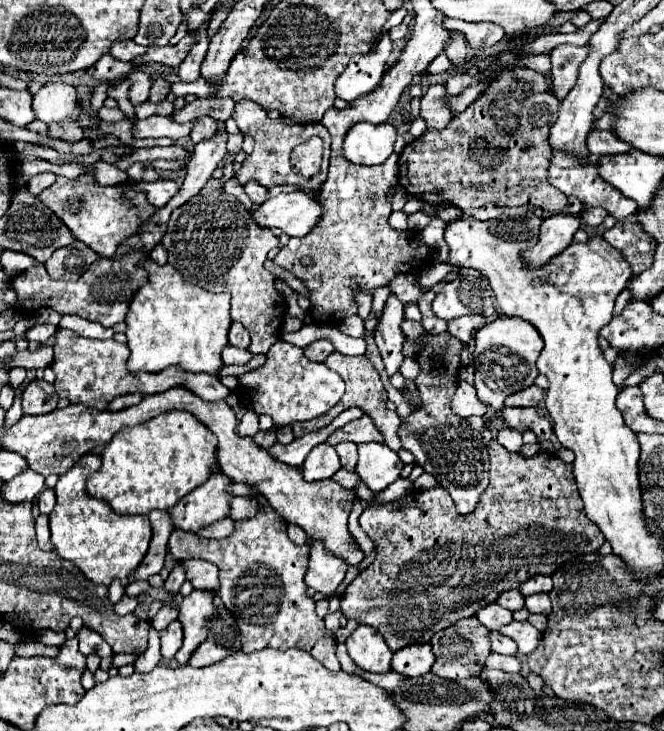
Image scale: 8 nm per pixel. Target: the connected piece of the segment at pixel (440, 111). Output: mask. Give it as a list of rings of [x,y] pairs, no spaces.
[[[434,84],[422,96],[420,116],[426,120],[428,128],[440,130],[452,120],[452,112],[448,112],[448,108],[444,108],[444,104],[440,104],[440,96],[444,96],[444,92],[446,92],[446,88],[442,84]]]

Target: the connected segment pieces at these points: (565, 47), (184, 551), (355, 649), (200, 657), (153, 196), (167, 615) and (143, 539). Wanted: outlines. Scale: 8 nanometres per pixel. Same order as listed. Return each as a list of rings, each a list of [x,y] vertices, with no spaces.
[[[560,44],[552,50],[552,86],[558,100],[564,100],[576,83],[578,69],[588,54],[586,46],[574,46],[574,44]]]
[[[270,506],[264,512],[258,512],[254,518],[238,520],[234,534],[224,540],[200,538],[196,532],[184,532],[176,528],[170,536],[168,550],[176,560],[202,558],[202,560],[214,562],[220,568],[220,592],[218,594],[238,622],[242,652],[250,654],[250,652],[264,650],[264,648],[274,648],[274,650],[302,648],[310,652],[316,660],[320,660],[326,668],[341,670],[336,656],[336,640],[332,632],[326,630],[324,620],[318,618],[318,614],[314,612],[314,600],[306,594],[308,586],[304,582],[304,574],[308,570],[308,546],[292,544],[292,540],[286,536],[286,520],[278,516]]]
[[[360,624],[346,638],[348,654],[354,664],[366,672],[388,672],[392,650],[386,646],[380,632],[372,626]]]
[[[206,640],[206,642],[202,642],[202,644],[196,648],[196,652],[192,654],[192,658],[190,658],[190,666],[204,668],[204,666],[208,666],[208,664],[216,664],[216,662],[224,660],[224,658],[230,656],[230,654],[232,654],[232,652],[230,652],[228,648],[218,646],[218,644]]]
[[[158,180],[158,182],[150,182],[150,184],[148,182],[140,182],[140,186],[146,192],[148,202],[154,204],[156,208],[166,206],[172,200],[172,196],[176,196],[176,192],[180,190],[178,184],[172,182],[172,180]]]
[[[164,604],[160,610],[158,610],[158,614],[150,620],[150,624],[152,624],[152,628],[156,630],[156,632],[160,632],[160,630],[164,630],[170,622],[174,622],[178,618],[178,608],[174,608],[172,604]]]
[[[90,452],[84,460],[78,460],[56,484],[56,506],[50,514],[52,544],[56,552],[74,562],[88,580],[94,584],[110,586],[112,580],[120,580],[124,586],[130,582],[130,574],[140,566],[150,546],[152,528],[148,516],[120,516],[104,500],[94,500],[86,494],[86,480],[100,468],[100,456]]]

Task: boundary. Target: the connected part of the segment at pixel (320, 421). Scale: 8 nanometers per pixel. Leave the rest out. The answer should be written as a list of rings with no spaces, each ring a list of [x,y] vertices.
[[[332,352],[332,354],[328,356],[328,360],[324,360],[324,364],[326,364],[330,370],[338,372],[338,374],[344,378],[344,382],[346,382],[346,394],[340,398],[340,402],[338,402],[334,408],[330,408],[330,412],[314,418],[314,420],[310,420],[310,422],[296,422],[296,424],[292,424],[294,436],[300,438],[300,436],[304,436],[306,432],[320,430],[320,428],[324,428],[326,424],[330,424],[330,420],[332,420],[334,416],[338,416],[340,412],[344,412],[344,410],[348,410],[348,408],[352,408],[352,406],[358,406],[358,408],[362,408],[362,410],[378,424],[378,428],[382,430],[382,434],[384,434],[384,438],[386,438],[386,446],[392,448],[394,452],[398,452],[398,450],[402,448],[400,438],[397,434],[401,421],[396,411],[386,408],[386,400],[388,400],[386,388],[384,388],[384,382],[382,382],[382,378],[380,378],[378,370],[374,368],[374,364],[372,364],[364,354],[362,354],[362,356],[346,356],[346,354],[340,354],[340,352]]]

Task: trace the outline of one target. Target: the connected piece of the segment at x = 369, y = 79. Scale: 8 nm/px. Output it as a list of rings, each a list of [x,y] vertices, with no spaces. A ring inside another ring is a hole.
[[[388,34],[380,38],[374,46],[372,56],[354,56],[342,76],[336,80],[336,96],[342,100],[356,100],[380,86],[384,76],[384,66],[392,52],[392,40]]]

